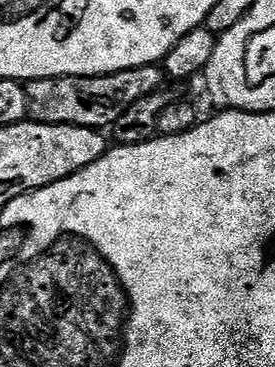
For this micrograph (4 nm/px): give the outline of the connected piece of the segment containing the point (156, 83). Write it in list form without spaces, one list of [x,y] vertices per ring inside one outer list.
[[[159,64],[143,65],[105,77],[47,77],[27,82],[28,112],[31,120],[44,125],[77,125],[101,131],[107,130],[138,99],[157,93],[165,84],[164,70]]]

